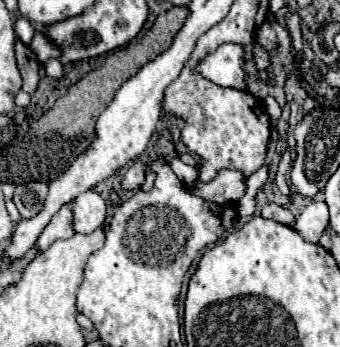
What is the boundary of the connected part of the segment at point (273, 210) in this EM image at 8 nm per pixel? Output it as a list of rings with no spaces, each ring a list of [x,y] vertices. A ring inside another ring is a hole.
[[[267,204],[262,209],[262,216],[275,220],[275,222],[281,222],[281,224],[289,224],[289,226],[295,224],[295,214],[283,206],[277,206],[277,204]]]

